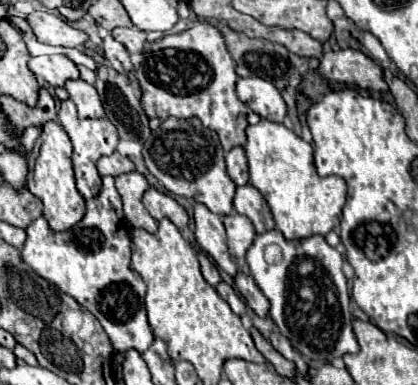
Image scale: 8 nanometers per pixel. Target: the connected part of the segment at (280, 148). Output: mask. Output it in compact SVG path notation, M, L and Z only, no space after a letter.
M262 119L258 125L248 125L246 135L248 143L244 149L248 155L250 183L268 201L276 229L280 229L286 239L302 239L314 233L326 235L328 231L334 231L346 203L346 181L342 177L320 177L314 167L312 145L282 123Z

